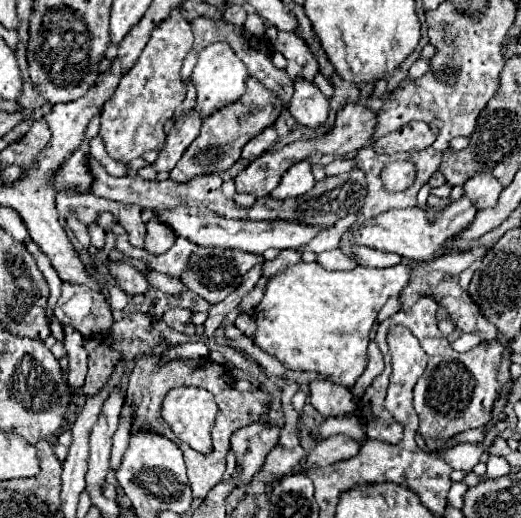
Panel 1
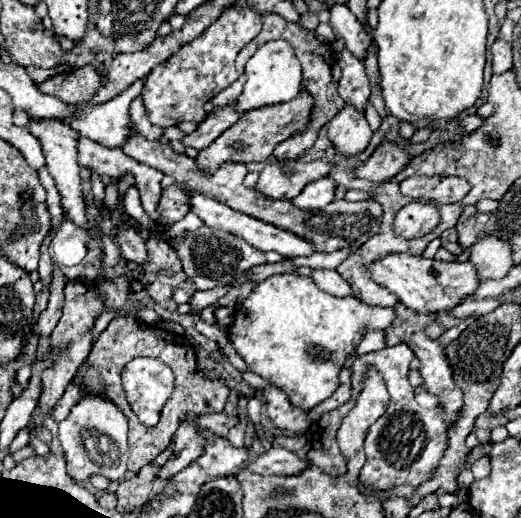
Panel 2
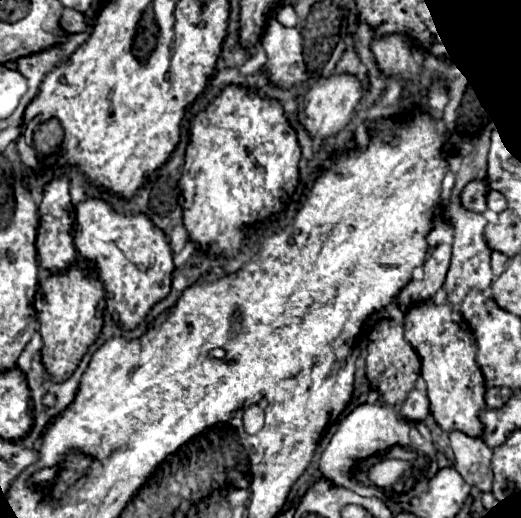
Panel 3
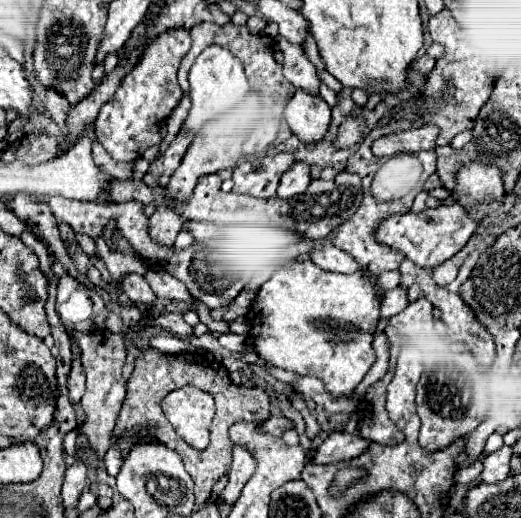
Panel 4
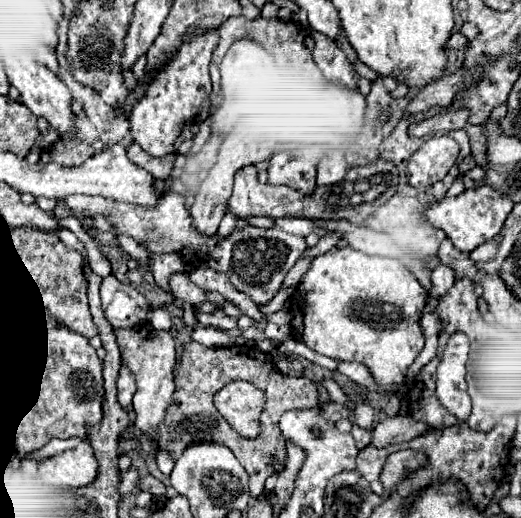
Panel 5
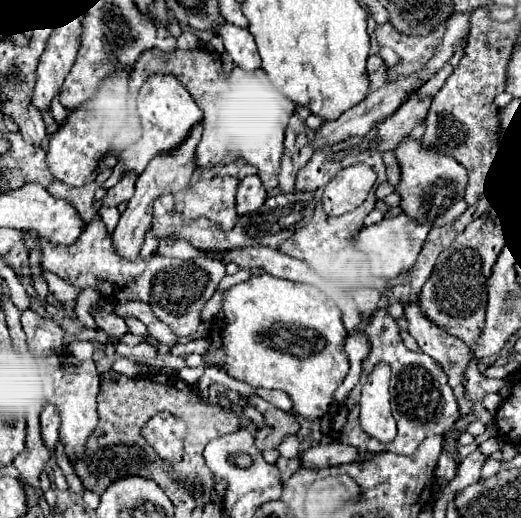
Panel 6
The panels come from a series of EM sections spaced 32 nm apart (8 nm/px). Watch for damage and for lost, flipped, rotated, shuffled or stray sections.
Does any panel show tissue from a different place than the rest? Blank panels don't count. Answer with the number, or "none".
3

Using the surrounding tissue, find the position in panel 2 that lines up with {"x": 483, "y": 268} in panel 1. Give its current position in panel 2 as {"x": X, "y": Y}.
{"x": 471, "y": 333}

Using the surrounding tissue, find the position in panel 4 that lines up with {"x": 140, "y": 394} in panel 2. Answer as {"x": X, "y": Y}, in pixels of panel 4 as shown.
{"x": 185, "y": 423}

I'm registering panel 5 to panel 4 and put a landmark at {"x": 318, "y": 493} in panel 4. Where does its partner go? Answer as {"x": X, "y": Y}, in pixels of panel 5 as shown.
{"x": 373, "y": 478}

